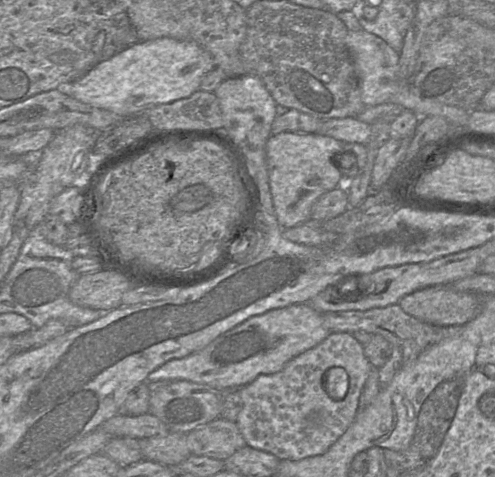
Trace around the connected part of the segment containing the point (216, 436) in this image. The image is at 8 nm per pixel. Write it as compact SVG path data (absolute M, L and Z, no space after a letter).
M221 417L186 433L191 454L225 460L247 445L236 422Z

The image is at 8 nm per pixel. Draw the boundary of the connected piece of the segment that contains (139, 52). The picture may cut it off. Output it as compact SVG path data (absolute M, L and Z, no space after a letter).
M162 37L128 46L63 89L83 103L121 116L134 116L147 107L190 96L199 90L202 77L213 68L211 54L198 43Z

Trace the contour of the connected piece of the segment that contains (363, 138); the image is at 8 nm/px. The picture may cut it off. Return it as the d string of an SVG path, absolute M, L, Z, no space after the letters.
M357 117L332 118L322 120L316 133L345 143L367 145L371 134L371 124L362 122Z

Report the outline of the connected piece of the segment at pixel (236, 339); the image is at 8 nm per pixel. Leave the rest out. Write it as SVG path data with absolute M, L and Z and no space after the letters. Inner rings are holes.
M293 304L252 316L203 349L164 363L150 372L147 380L149 383L186 380L214 389L245 386L260 375L282 370L294 357L322 342L331 333L324 327L322 314L308 304Z

